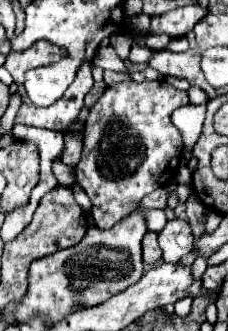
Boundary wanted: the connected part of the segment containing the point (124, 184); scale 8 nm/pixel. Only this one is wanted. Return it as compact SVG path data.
M123 81L105 89L101 99L89 109L83 135L83 157L75 167L75 181L85 189L93 205L93 219L101 230L117 225L125 215L137 209L137 203L157 187L165 187L175 179L183 155L181 133L171 123L171 113L189 103L185 91L175 89L167 81Z

